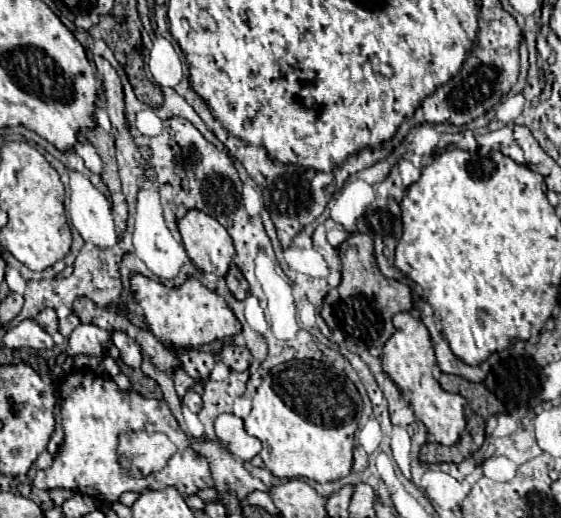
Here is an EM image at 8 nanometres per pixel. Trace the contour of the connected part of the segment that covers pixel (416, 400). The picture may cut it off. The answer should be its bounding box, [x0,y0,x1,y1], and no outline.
[382,313,466,445]

